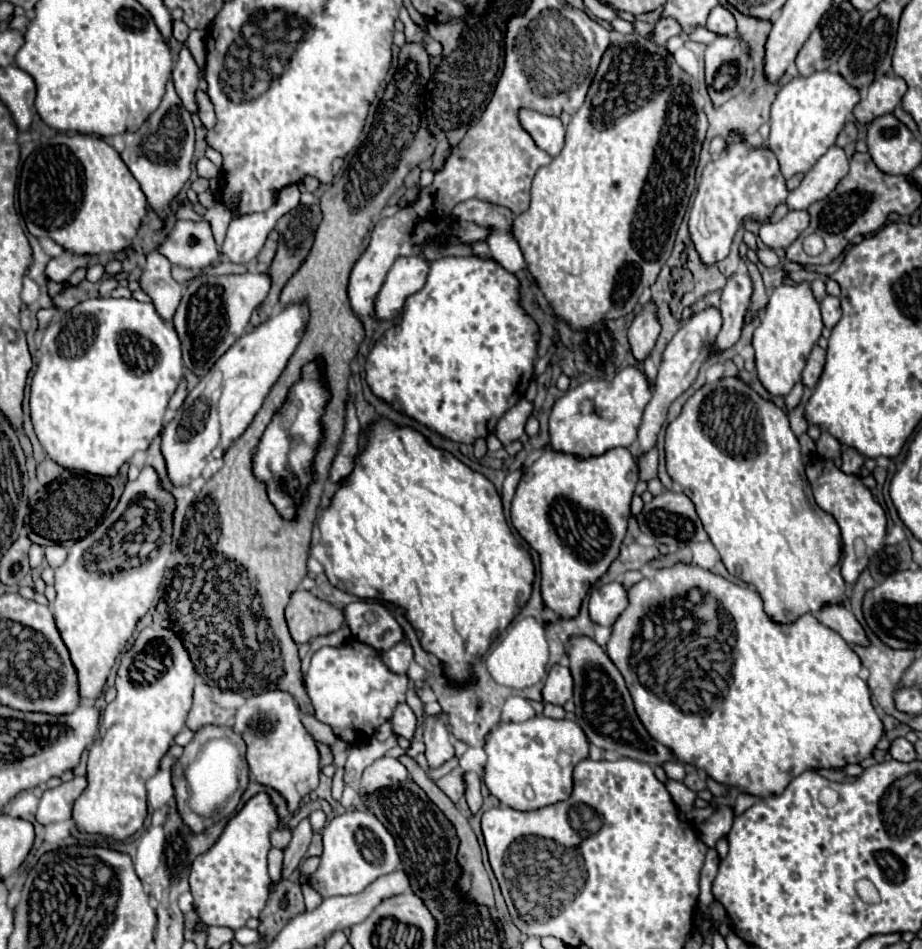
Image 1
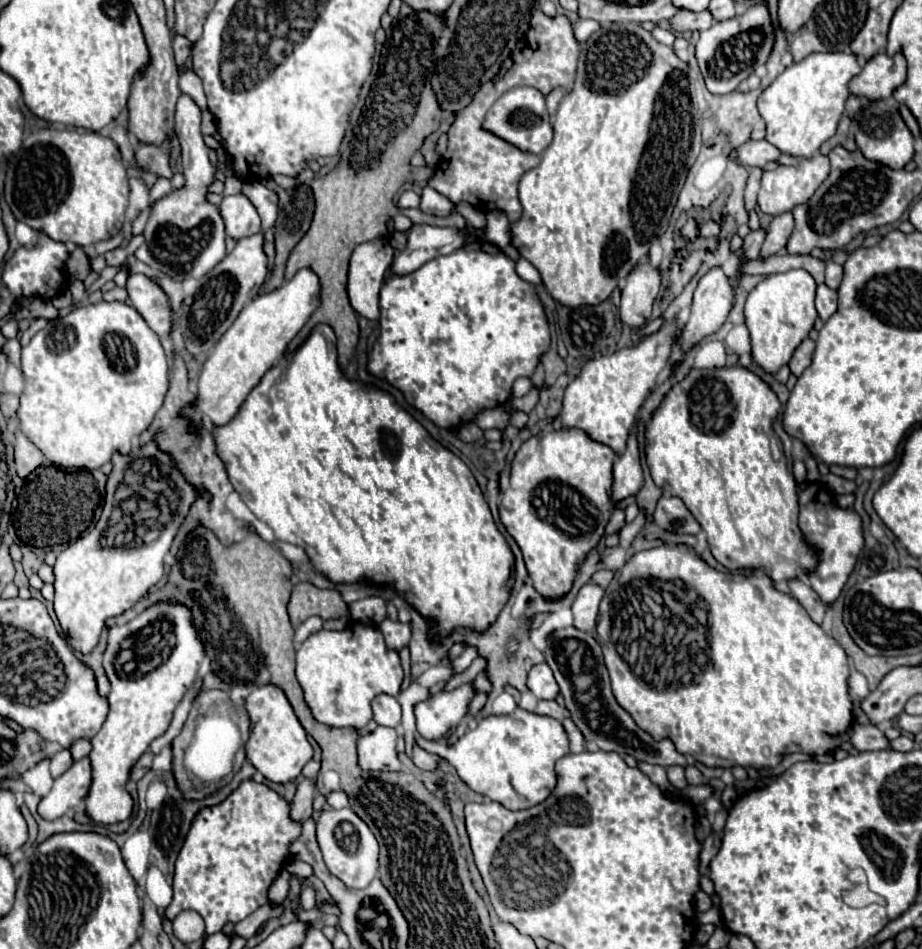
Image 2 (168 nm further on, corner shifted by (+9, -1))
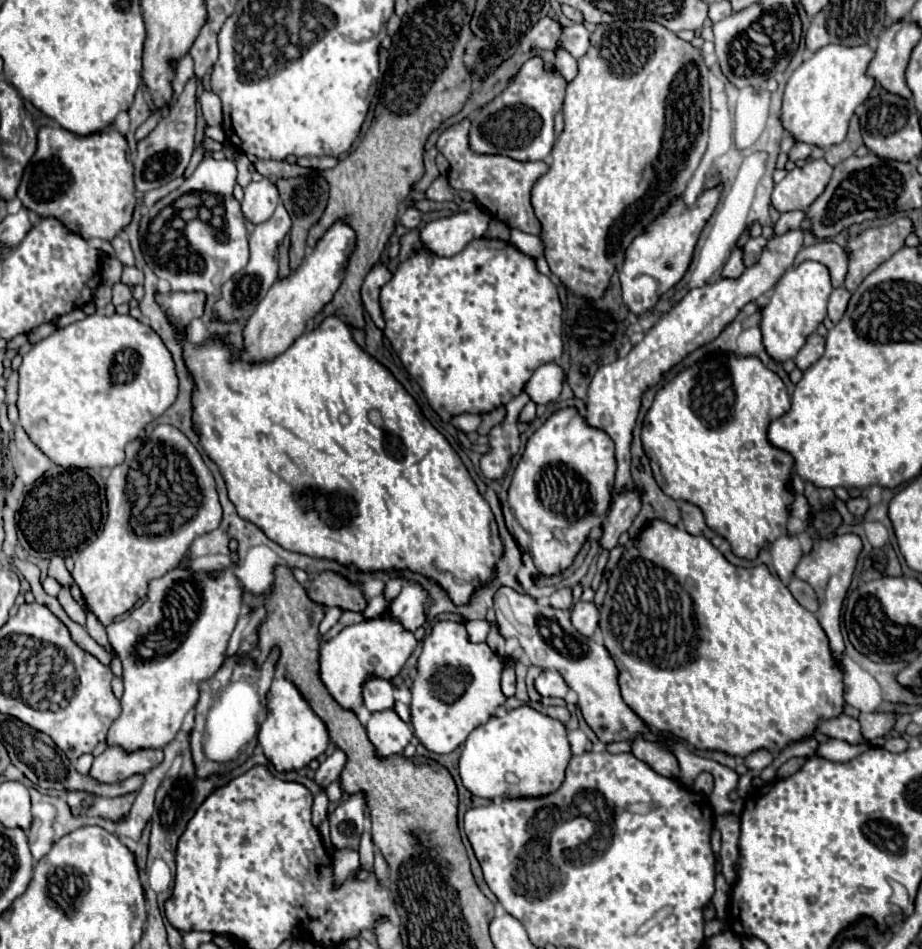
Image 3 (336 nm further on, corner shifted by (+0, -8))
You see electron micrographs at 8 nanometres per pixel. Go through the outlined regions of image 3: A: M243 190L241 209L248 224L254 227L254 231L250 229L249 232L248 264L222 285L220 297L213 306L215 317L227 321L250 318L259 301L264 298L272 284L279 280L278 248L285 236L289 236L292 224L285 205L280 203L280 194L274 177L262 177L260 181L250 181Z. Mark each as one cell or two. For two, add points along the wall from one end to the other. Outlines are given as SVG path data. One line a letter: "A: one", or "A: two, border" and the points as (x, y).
A: two, border (280, 203), (266, 220), (259, 222), (254, 227)

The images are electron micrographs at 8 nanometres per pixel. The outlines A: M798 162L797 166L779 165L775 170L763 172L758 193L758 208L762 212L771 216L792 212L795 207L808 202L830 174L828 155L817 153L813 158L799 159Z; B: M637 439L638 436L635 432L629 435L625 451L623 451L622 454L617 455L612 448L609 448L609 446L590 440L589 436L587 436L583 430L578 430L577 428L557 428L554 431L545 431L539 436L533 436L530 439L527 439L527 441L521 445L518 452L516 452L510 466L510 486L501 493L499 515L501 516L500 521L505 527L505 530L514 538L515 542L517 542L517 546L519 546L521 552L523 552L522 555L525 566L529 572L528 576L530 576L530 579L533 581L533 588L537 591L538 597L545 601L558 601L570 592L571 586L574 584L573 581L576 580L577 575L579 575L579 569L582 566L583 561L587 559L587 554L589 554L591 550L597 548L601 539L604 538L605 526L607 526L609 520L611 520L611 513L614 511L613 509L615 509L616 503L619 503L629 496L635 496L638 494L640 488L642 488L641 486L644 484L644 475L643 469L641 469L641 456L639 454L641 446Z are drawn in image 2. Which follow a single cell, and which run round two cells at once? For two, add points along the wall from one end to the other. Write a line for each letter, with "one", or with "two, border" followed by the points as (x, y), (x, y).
A: one
B: two, border (617, 455), (612, 463), (612, 495), (616, 502)

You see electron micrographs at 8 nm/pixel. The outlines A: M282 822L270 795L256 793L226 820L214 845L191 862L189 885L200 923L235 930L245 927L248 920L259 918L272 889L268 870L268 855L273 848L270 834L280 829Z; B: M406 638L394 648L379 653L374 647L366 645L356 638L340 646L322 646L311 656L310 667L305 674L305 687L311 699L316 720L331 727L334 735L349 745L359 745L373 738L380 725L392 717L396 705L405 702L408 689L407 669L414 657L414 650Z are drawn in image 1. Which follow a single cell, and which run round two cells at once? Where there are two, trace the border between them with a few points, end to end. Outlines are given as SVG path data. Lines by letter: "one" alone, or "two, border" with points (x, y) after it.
A: one
B: two, border (381, 653), (381, 659), (392, 671), (406, 673)

